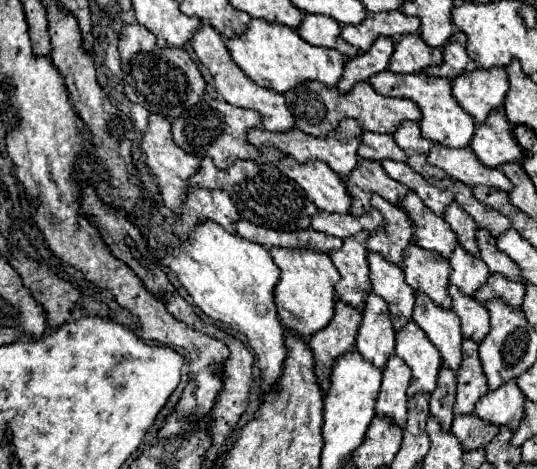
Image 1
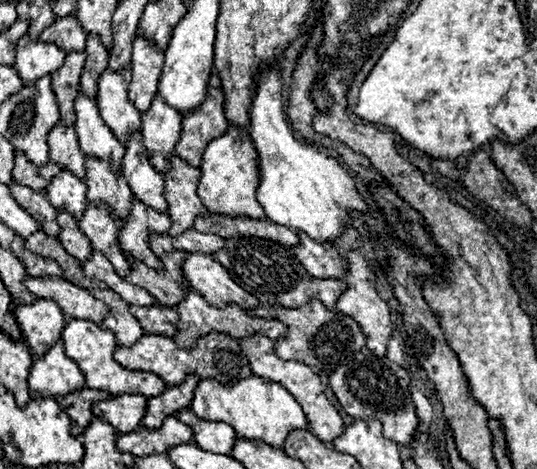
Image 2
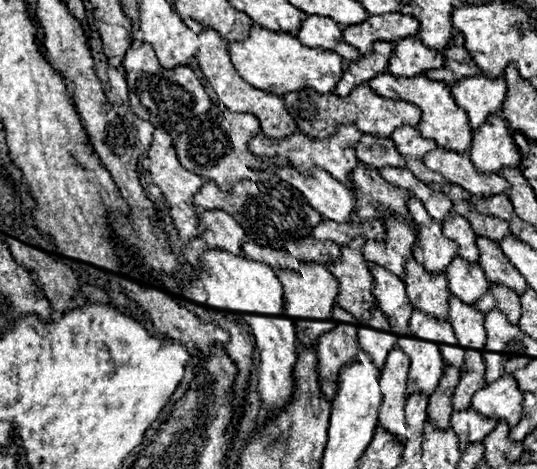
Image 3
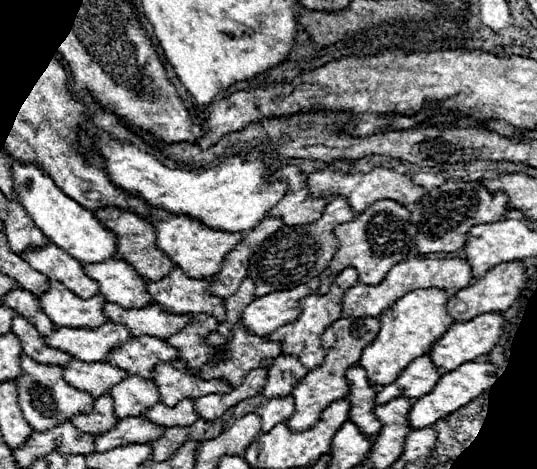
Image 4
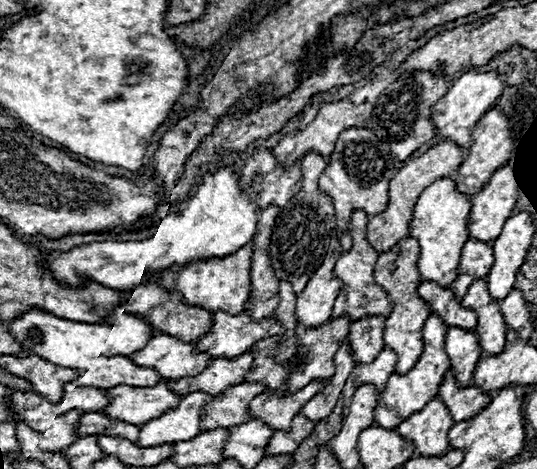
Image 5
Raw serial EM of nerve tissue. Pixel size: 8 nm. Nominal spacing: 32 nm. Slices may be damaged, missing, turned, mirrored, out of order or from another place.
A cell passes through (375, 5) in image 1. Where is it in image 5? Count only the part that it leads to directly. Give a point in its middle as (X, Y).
(515, 313)

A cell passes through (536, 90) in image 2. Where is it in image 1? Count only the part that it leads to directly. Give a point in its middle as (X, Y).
(78, 401)

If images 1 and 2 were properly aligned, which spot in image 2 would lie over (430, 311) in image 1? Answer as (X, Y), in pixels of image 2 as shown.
(107, 157)

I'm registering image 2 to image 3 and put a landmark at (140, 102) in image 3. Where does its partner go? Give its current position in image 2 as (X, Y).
(398, 380)

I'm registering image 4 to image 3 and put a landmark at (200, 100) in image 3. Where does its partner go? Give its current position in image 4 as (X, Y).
(429, 243)

